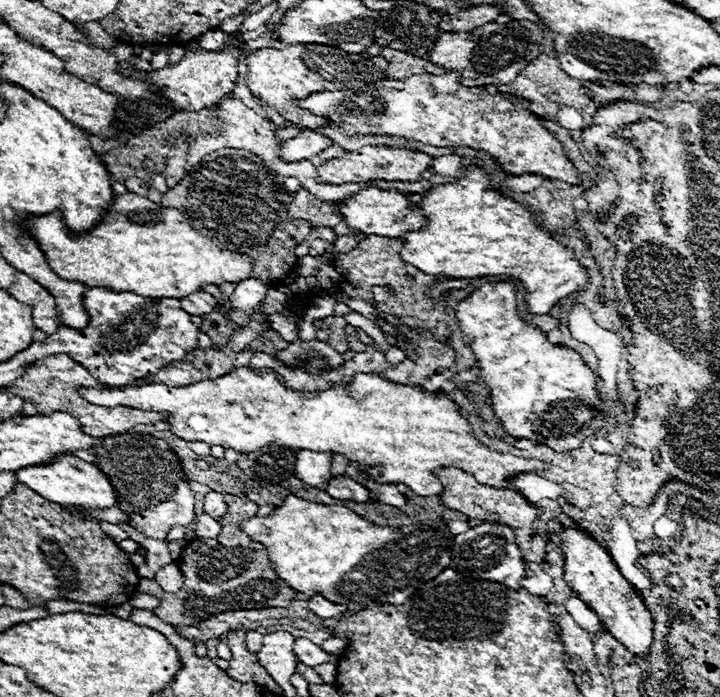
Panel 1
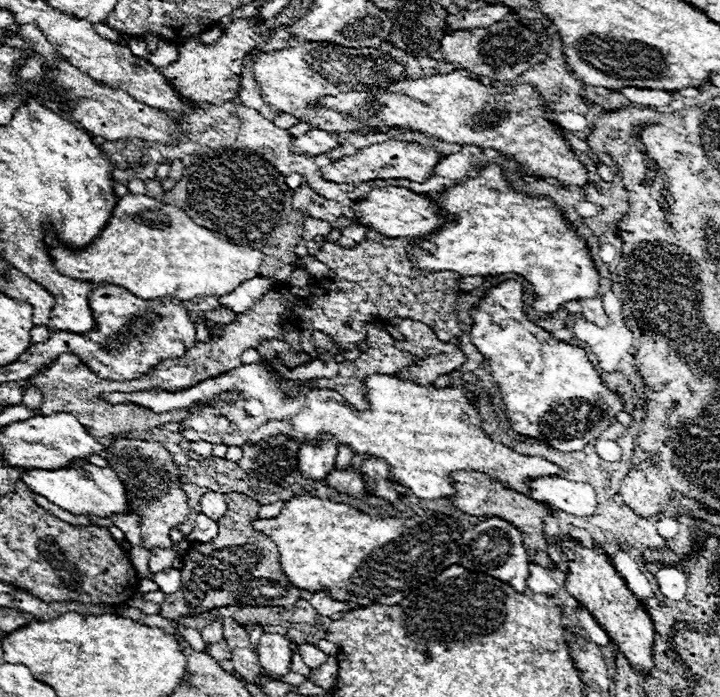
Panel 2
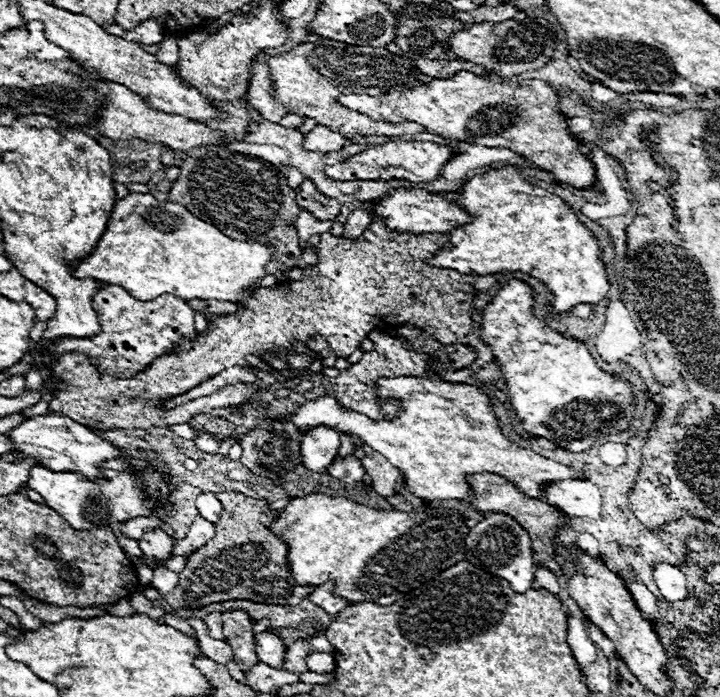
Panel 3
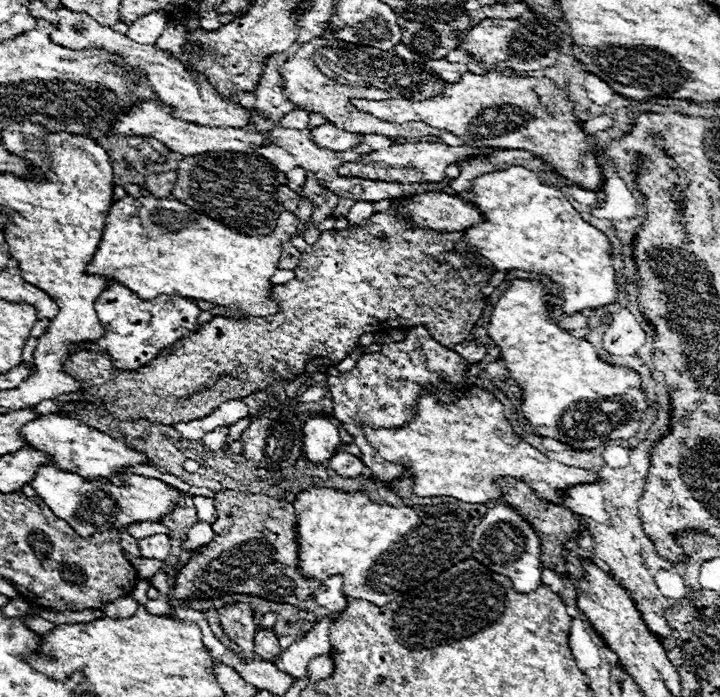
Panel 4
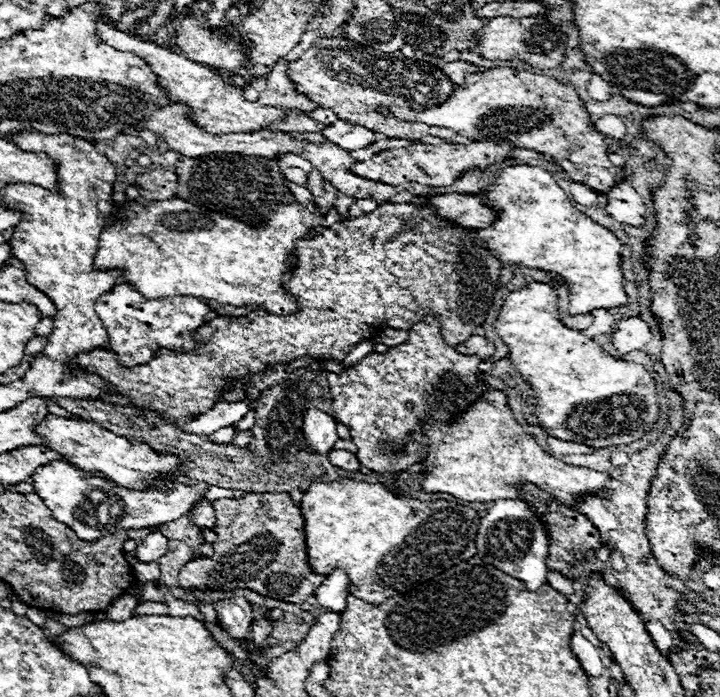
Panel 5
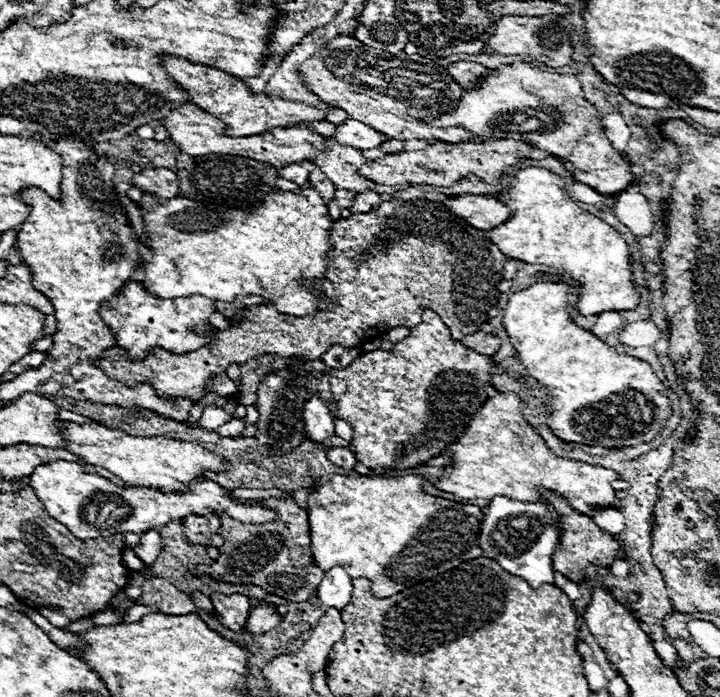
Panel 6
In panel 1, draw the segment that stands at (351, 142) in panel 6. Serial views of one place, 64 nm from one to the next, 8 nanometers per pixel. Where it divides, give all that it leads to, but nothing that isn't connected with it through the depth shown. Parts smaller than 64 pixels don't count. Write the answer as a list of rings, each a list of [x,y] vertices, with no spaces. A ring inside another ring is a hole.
[[[304,130],[296,138],[290,138],[290,140],[284,142],[282,156],[284,156],[286,162],[296,162],[296,160],[312,158],[332,144],[334,142],[328,136],[324,136],[320,132],[314,132],[314,130]]]

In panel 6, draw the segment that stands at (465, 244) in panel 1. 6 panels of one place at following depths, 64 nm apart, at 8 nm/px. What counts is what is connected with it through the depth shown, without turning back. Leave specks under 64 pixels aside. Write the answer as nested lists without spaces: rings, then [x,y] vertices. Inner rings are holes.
[[[524,168],[512,176],[512,182],[498,200],[514,210],[514,216],[488,230],[488,238],[508,256],[528,264],[548,264],[566,270],[580,282],[578,312],[582,316],[600,312],[634,310],[640,294],[632,276],[630,246],[610,224],[582,210],[568,194],[562,176],[546,168]]]

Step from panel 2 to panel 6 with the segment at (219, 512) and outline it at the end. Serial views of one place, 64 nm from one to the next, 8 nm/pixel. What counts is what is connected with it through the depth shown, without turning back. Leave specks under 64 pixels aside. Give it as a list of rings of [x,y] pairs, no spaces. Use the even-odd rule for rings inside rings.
[[[186,516],[182,520],[182,526],[184,526],[184,536],[190,544],[206,548],[210,546],[210,538],[220,530],[220,518],[218,516],[210,516],[210,518]]]

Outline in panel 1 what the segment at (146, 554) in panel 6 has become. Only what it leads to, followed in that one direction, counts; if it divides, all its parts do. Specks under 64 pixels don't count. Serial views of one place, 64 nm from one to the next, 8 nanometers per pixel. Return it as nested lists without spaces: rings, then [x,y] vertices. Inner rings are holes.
[[[138,432],[106,436],[94,446],[94,456],[98,458],[96,466],[108,474],[118,492],[120,510],[128,514],[130,526],[142,536],[166,540],[170,528],[192,522],[194,494],[188,486],[180,460],[164,440]]]

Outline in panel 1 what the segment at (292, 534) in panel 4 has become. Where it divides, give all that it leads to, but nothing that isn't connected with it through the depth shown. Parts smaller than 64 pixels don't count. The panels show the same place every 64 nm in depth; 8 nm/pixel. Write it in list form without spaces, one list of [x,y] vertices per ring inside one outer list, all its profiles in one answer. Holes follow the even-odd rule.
[[[224,494],[224,500],[228,504],[228,512],[222,516],[220,526],[222,532],[218,538],[194,538],[190,540],[190,544],[186,544],[180,560],[178,560],[178,568],[184,576],[184,586],[178,592],[164,592],[155,580],[140,578],[138,582],[138,590],[144,594],[158,596],[160,598],[160,606],[154,608],[154,614],[160,616],[164,622],[172,624],[172,626],[182,626],[182,624],[194,624],[196,620],[208,618],[214,612],[224,612],[224,610],[252,610],[252,608],[288,608],[290,602],[296,598],[296,590],[292,590],[286,582],[282,582],[276,576],[276,570],[268,558],[266,546],[254,542],[248,534],[244,534],[240,530],[240,524],[244,520],[254,518],[254,514],[258,512],[258,506],[248,500],[246,496],[234,496],[234,494]]]

